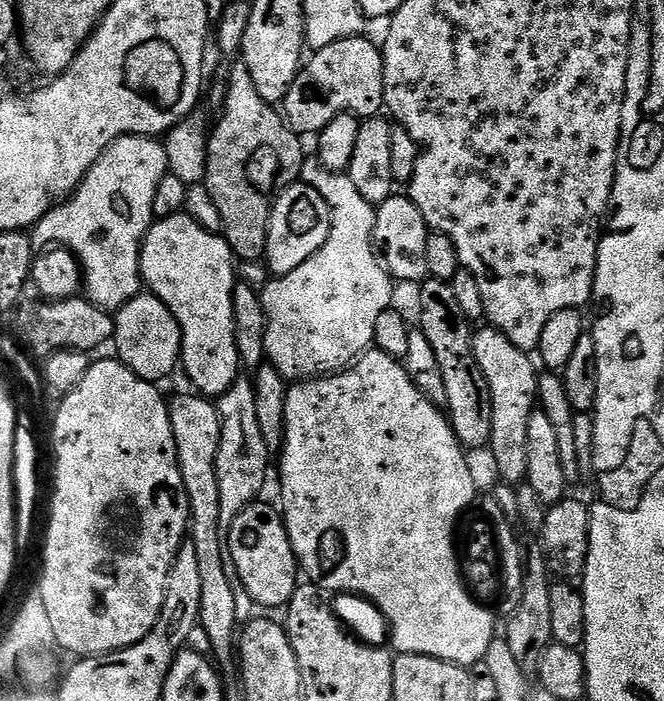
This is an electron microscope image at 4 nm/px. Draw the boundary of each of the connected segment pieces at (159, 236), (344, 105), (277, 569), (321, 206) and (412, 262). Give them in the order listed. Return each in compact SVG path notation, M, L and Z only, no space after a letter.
M187 214L171 216L165 220L156 220L152 227L149 228L148 233L144 236L144 245L140 247L140 274L143 283L146 285L147 291L166 304L171 314L177 319L178 326L181 327L181 352L179 363L182 365L182 372L184 370L185 374L188 375L189 382L196 387L193 389L205 398L219 398L223 396L225 392L230 390L232 384L235 383L242 372L238 346L235 345L234 298L232 297L232 295L235 294L235 288L238 283L238 268L234 263L230 245L225 242L223 235L198 226L198 222Z
M367 35L351 36L345 40L334 42L325 48L317 48L307 57L300 73L290 86L290 94L286 94L282 105L284 123L301 138L315 137L334 118L343 112L351 112L357 118L379 117L384 108L384 53L367 40Z
M253 502L244 507L226 529L226 556L242 592L244 587L245 594L264 608L283 609L290 602L298 583L296 555L281 509L260 503Z
M297 182L285 188L275 197L272 206L272 217L268 223L268 250L266 263L273 277L285 276L306 258L310 258L326 242L330 234L330 206L326 206L326 198L314 190L312 184Z
M393 194L381 202L376 208L374 218L374 234L372 244L376 248L376 257L393 281L404 284L419 285L429 279L426 266L426 242L430 229L426 218L422 218L422 210L414 206L411 195Z

